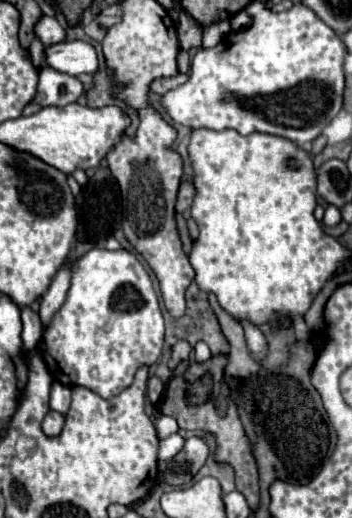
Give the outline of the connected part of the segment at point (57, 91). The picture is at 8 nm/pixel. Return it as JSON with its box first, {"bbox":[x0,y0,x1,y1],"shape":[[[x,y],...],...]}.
{"bbox":[35,68,83,106],"shape":[[[43,68],[39,72],[39,86],[35,102],[41,106],[67,106],[77,102],[83,94],[83,84],[79,78],[57,72],[53,68]]]}

